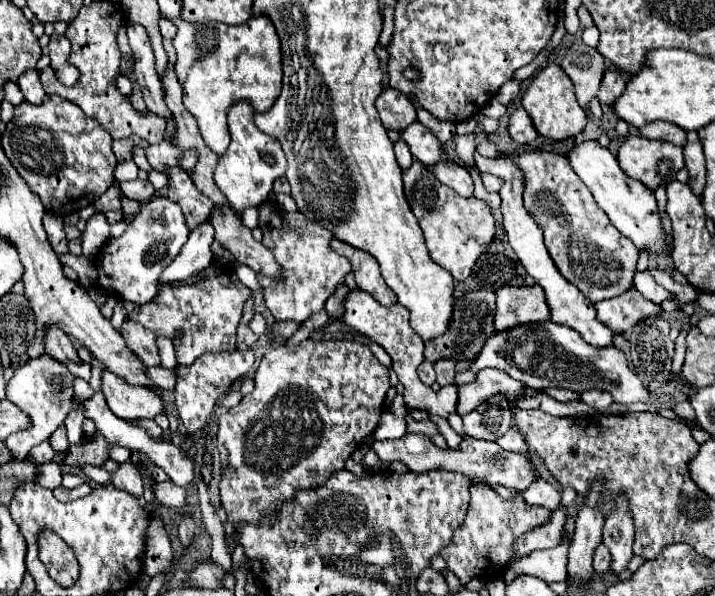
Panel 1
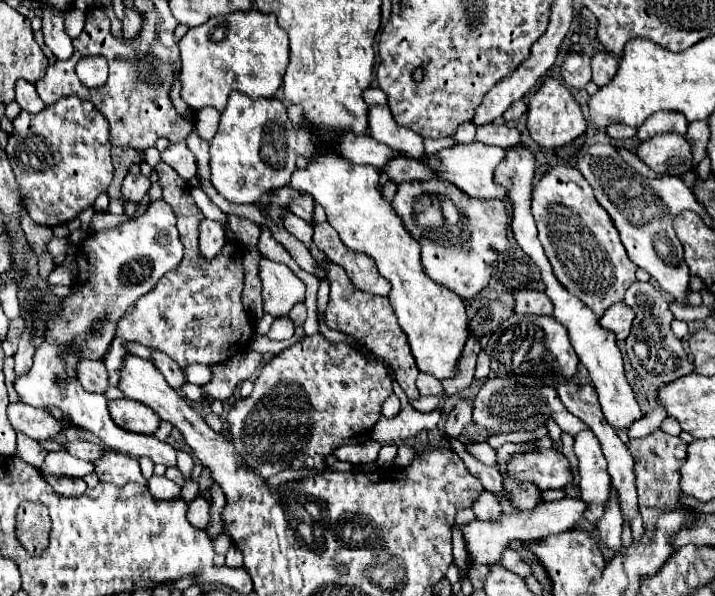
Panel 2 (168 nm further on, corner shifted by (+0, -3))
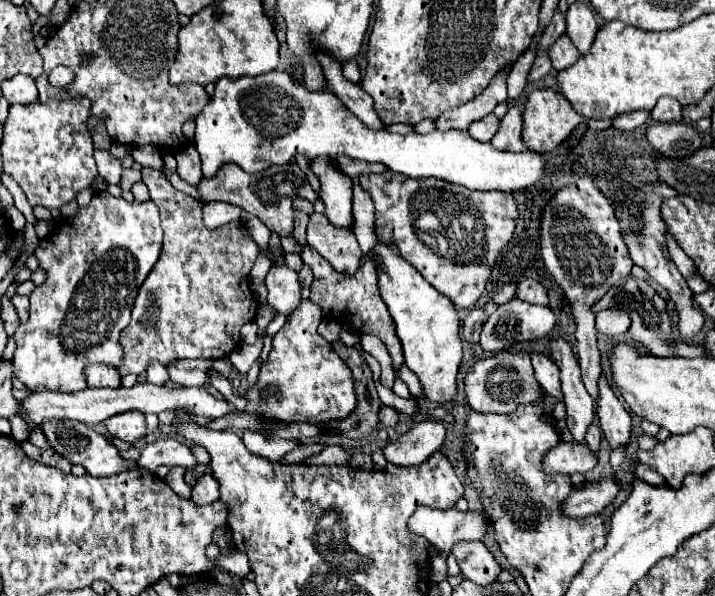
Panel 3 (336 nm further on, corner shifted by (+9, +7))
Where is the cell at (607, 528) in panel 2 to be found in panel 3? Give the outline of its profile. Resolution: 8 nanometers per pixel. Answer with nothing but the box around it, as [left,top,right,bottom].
[586,426,600,454]

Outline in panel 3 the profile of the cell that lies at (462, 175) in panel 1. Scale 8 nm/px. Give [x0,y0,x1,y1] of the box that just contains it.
[334,156,388,178]

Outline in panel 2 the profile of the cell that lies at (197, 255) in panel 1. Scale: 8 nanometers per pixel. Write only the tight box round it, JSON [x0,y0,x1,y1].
[199,220,225,258]

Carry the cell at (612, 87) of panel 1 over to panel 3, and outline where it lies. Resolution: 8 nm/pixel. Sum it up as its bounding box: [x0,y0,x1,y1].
[566,2,598,54]

